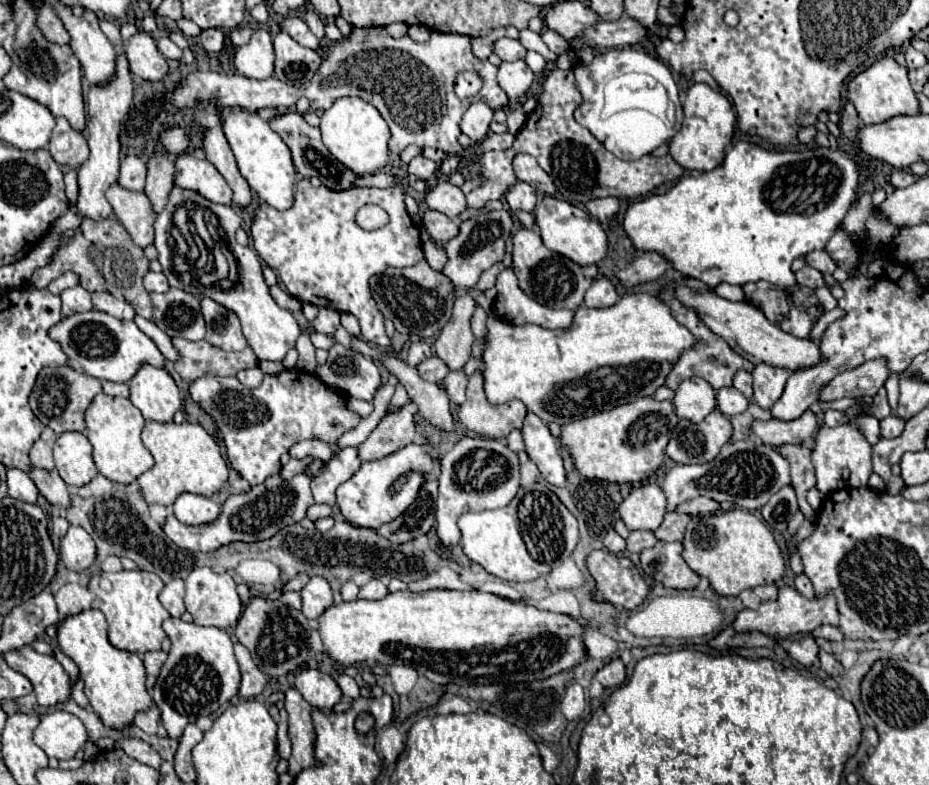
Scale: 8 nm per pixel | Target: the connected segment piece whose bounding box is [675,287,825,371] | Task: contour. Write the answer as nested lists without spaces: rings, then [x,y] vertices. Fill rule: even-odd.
[[[677,287],[675,291],[677,299],[687,305],[687,307],[695,307],[699,311],[701,321],[719,337],[723,337],[729,347],[733,351],[737,351],[739,355],[743,355],[745,359],[749,359],[753,365],[759,363],[767,363],[767,365],[777,365],[781,369],[789,369],[789,371],[799,371],[799,369],[809,369],[819,365],[821,361],[825,361],[825,357],[821,357],[821,349],[815,341],[811,339],[799,339],[793,337],[791,333],[781,331],[779,325],[771,323],[755,305],[739,301],[727,301],[719,295],[715,295],[713,291],[707,293],[693,293],[687,287]]]

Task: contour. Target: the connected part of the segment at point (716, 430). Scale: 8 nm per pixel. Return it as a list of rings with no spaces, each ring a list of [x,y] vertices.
[[[719,411],[709,413],[701,423],[681,419],[671,433],[667,455],[681,465],[709,463],[733,435],[731,421]]]

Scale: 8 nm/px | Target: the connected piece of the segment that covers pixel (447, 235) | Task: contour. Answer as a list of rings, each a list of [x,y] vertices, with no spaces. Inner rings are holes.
[[[431,209],[423,213],[423,229],[429,233],[429,237],[435,243],[449,241],[449,239],[453,239],[459,233],[459,225],[455,221],[451,221],[443,213],[431,211]]]

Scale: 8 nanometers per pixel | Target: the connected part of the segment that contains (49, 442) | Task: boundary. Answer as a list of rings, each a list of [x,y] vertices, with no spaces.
[[[49,427],[41,433],[41,439],[39,439],[39,441],[33,445],[33,449],[31,449],[31,463],[33,463],[35,469],[45,469],[45,471],[49,471],[49,469],[55,467],[55,465],[53,465],[53,457],[51,457],[51,447],[53,447],[55,439],[57,439],[57,435],[55,435],[55,431],[49,429]]]

